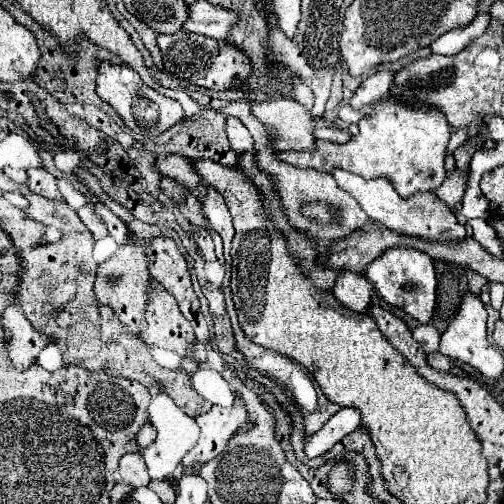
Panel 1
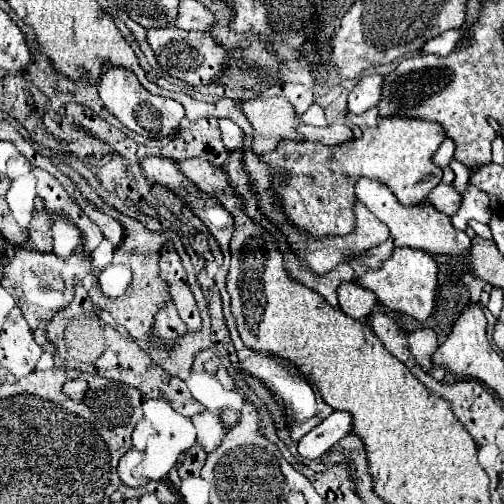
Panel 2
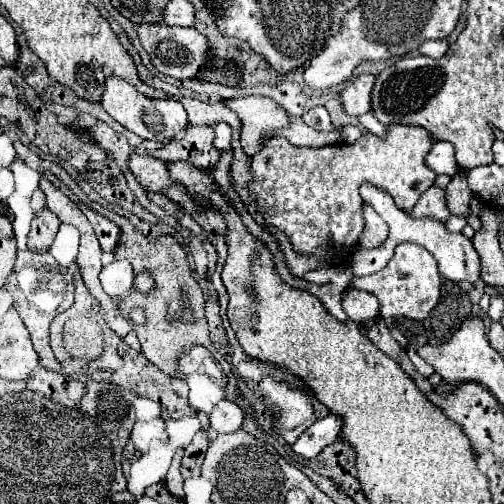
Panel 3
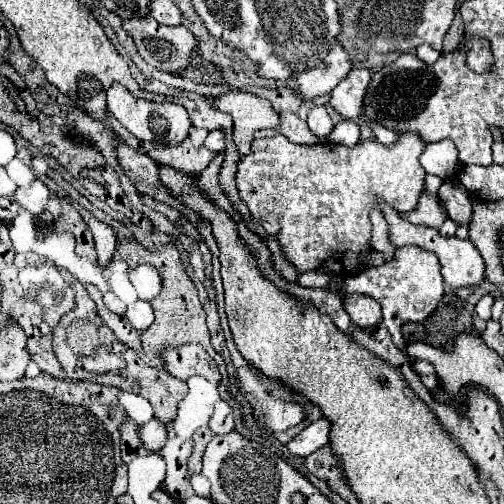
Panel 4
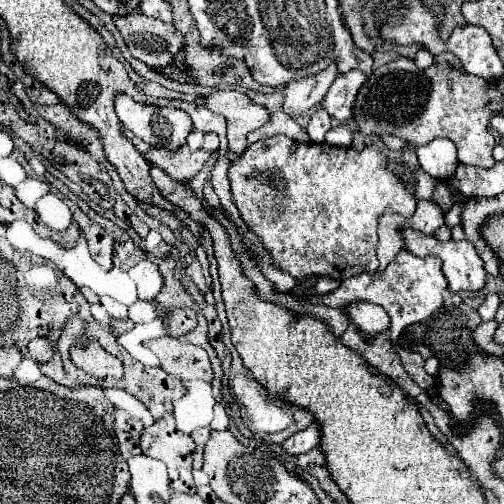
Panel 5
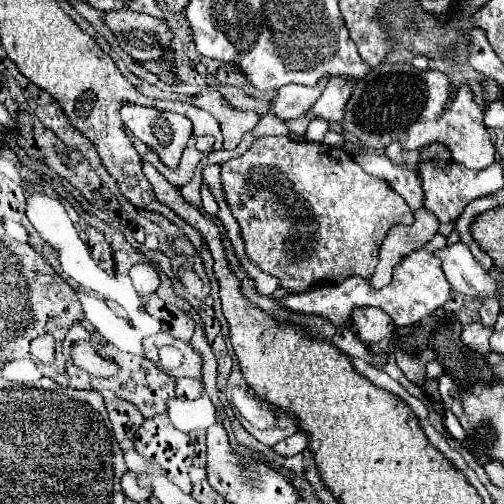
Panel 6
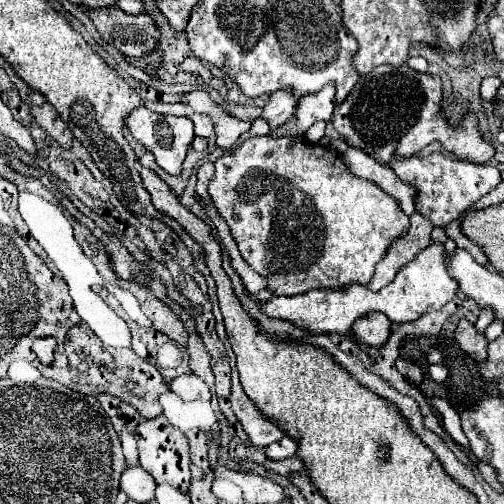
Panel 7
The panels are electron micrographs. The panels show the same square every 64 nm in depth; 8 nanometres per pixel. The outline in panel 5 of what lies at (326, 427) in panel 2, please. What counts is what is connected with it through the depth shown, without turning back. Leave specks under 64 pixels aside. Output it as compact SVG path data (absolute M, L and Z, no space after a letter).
M316 422L310 424L306 430L296 432L294 436L290 436L290 438L282 444L282 448L284 448L288 454L292 454L292 456L310 452L312 448L320 446L320 440L322 440L322 432L320 432L320 428L322 428L322 426L318 426Z

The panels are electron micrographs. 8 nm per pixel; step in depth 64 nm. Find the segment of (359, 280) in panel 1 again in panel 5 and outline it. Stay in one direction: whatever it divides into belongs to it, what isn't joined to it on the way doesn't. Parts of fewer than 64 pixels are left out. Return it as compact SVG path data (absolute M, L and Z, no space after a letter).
M352 302L346 308L348 318L368 336L376 336L380 332L388 330L388 314L378 306L378 304L368 304L368 302Z

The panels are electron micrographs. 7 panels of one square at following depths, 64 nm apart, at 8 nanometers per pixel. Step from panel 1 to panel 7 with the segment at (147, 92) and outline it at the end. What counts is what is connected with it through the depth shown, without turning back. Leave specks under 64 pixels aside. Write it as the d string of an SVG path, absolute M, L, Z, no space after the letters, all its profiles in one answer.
M144 106L134 108L128 116L126 116L126 126L130 130L130 134L156 156L156 162L162 170L166 170L168 174L180 174L182 168L182 160L188 152L188 146L194 140L194 124L190 118L178 118L178 116L168 116L168 114L158 114L152 112Z

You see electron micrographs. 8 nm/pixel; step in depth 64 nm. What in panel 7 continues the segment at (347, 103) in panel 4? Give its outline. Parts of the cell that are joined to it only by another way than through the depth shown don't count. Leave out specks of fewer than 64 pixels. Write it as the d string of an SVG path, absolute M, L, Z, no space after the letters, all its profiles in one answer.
M326 84L318 94L308 94L300 100L300 108L296 110L298 126L302 132L306 132L316 120L330 122L334 118L336 110L336 86Z

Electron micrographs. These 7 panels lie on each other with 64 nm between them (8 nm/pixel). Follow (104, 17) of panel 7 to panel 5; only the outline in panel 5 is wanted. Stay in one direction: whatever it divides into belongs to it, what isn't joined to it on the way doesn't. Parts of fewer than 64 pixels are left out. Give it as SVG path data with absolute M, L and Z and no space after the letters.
M144 14L114 18L134 58L152 68L166 68L174 62L176 54L186 46L186 36L172 24L148 18Z

